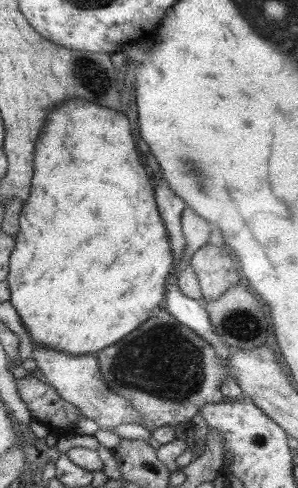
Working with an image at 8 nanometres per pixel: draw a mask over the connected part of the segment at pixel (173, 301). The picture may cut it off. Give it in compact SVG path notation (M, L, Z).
M171 270L170 275L166 277L165 311L170 313L170 316L173 316L180 324L186 325L186 328L192 329L198 336L208 341L214 348L216 356L226 359L236 348L228 347L220 342L220 338L214 334L214 328L210 324L208 312L204 309L202 302L182 295L178 290L176 280L177 277L174 277Z

